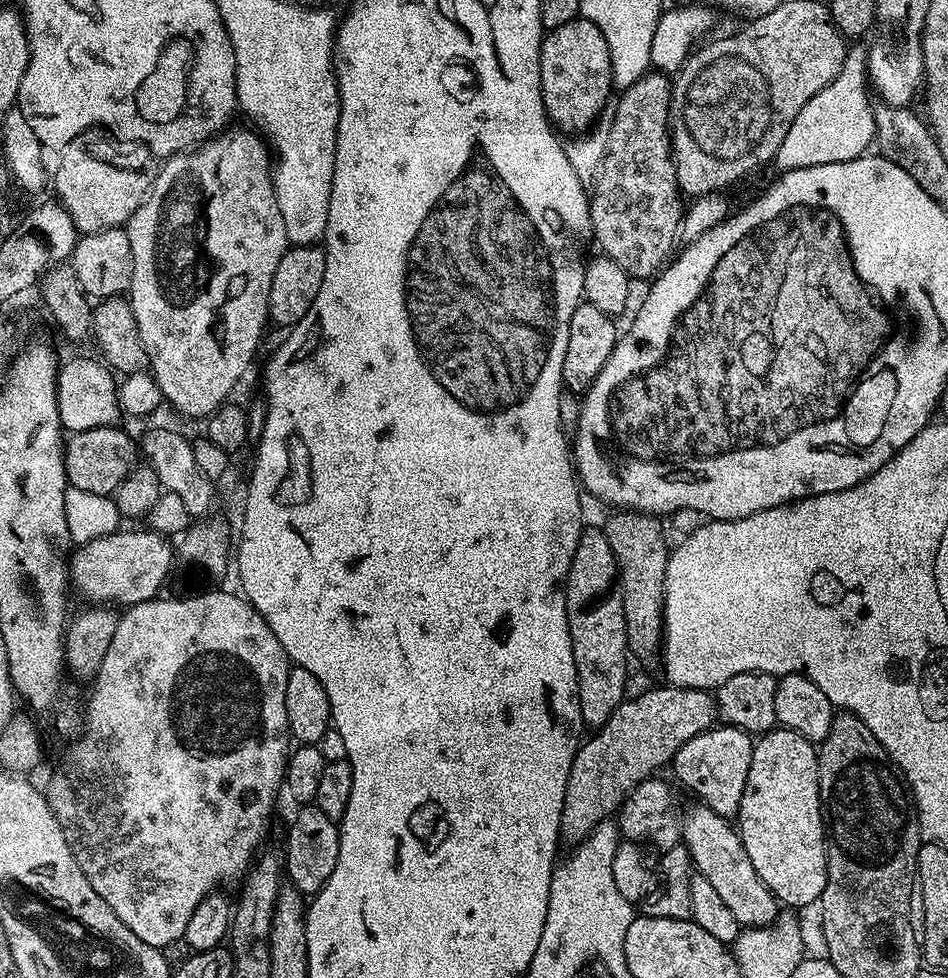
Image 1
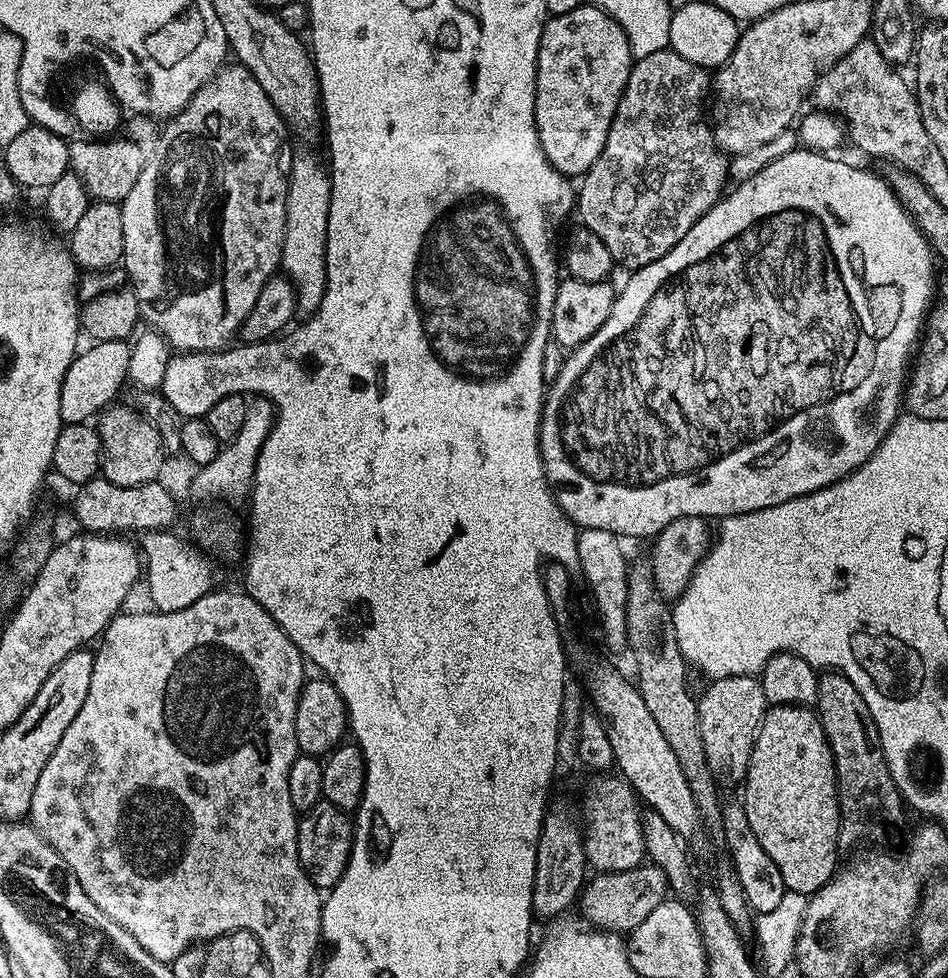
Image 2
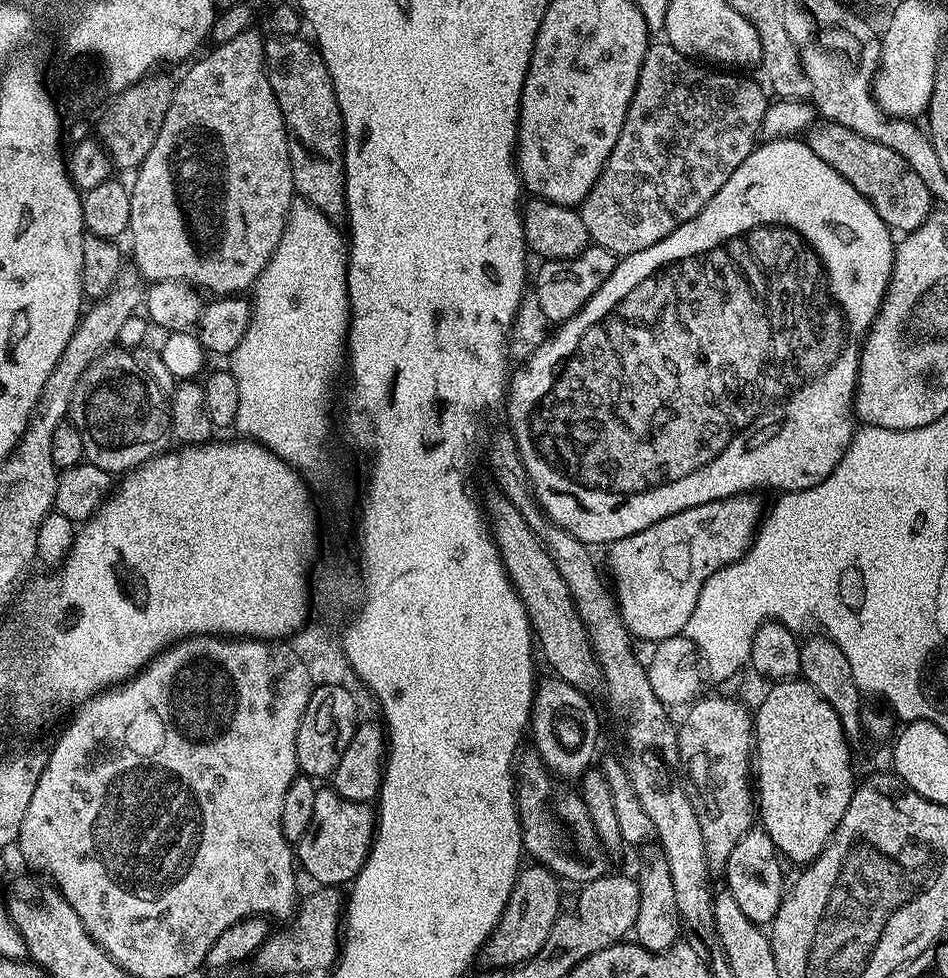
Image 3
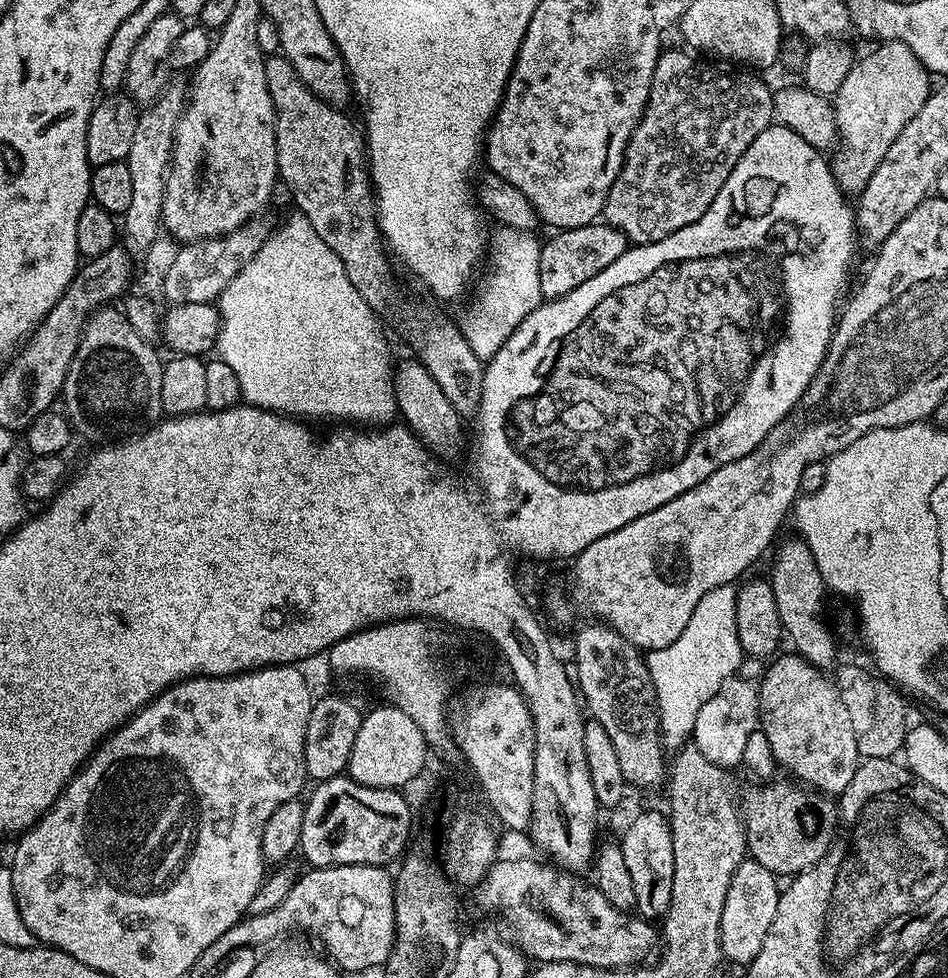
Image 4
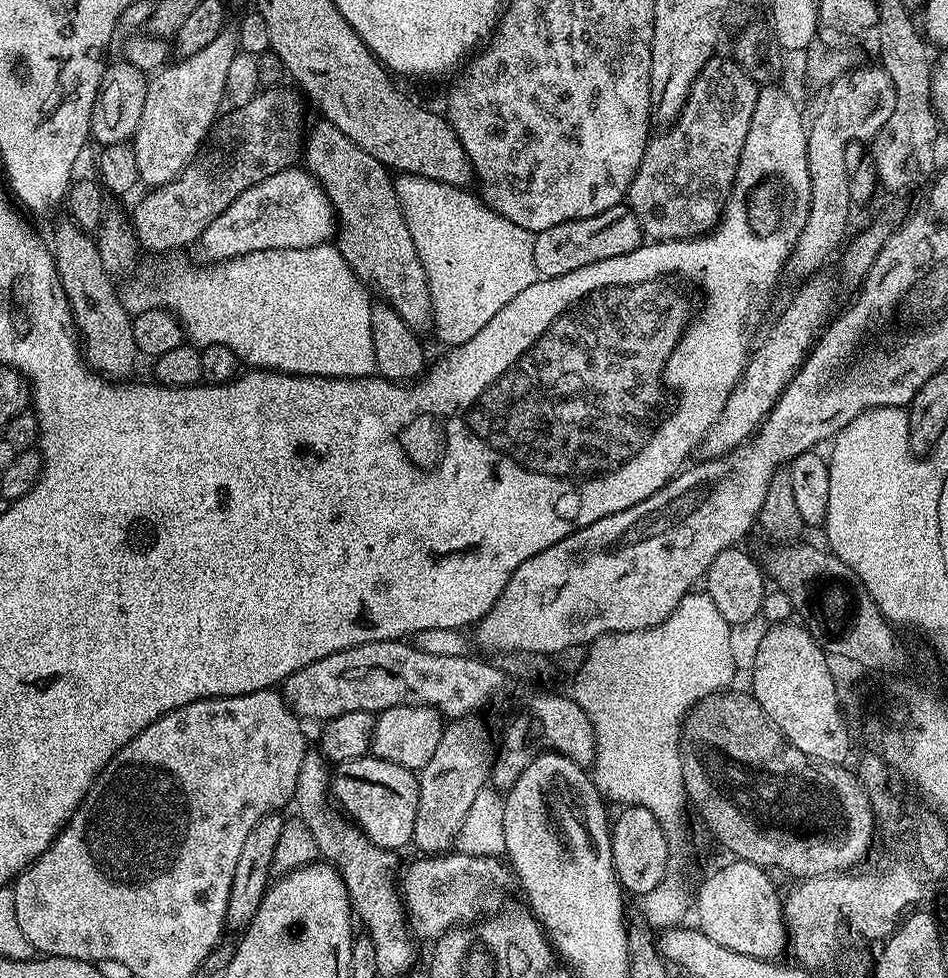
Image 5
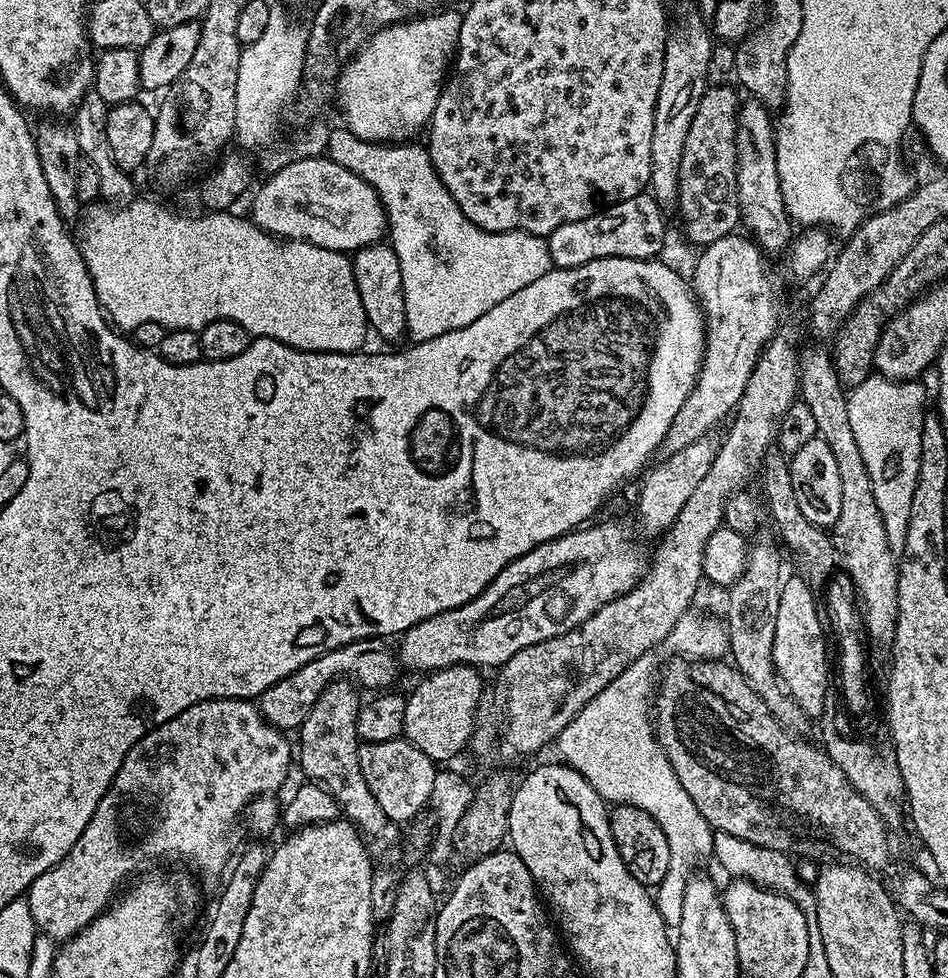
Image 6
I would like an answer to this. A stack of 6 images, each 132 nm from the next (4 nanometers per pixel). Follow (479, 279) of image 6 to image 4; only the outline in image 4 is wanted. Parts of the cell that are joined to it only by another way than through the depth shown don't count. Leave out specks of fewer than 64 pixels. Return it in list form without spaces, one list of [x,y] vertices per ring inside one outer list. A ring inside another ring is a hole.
[[[503,226],[491,233],[486,264],[492,267],[492,273],[484,289],[469,302],[464,317],[458,320],[460,333],[466,342],[470,342],[470,350],[474,350],[480,360],[487,362],[495,358],[510,334],[514,334],[514,330],[518,330],[522,321],[544,300],[542,282],[538,282],[541,241],[534,237],[532,232],[519,232]]]

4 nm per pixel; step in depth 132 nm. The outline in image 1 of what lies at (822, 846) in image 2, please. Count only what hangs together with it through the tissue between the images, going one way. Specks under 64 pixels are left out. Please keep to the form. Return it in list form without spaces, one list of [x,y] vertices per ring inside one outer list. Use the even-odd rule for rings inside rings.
[[[779,726],[755,741],[746,790],[742,790],[738,831],[758,878],[781,905],[799,910],[819,901],[828,877],[828,849],[820,810],[818,748],[813,741]]]

